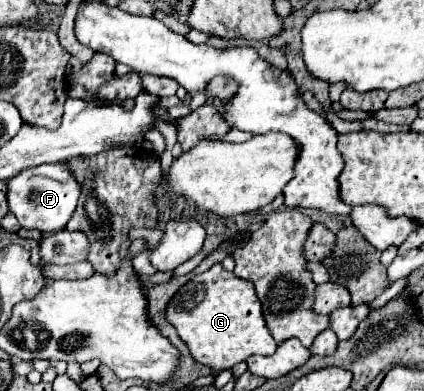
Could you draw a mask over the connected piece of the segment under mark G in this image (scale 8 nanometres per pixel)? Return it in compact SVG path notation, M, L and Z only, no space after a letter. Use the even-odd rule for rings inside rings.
M214 264L210 270L186 282L170 300L166 318L174 324L178 336L188 344L192 356L218 372L230 370L234 364L254 354L270 356L278 346L266 330L254 284L226 272L222 264Z

